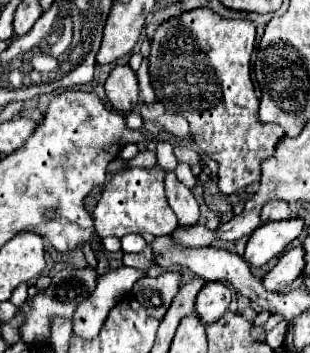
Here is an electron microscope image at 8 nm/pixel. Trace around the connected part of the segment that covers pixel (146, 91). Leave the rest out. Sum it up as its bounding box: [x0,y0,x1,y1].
[136,58,156,104]

